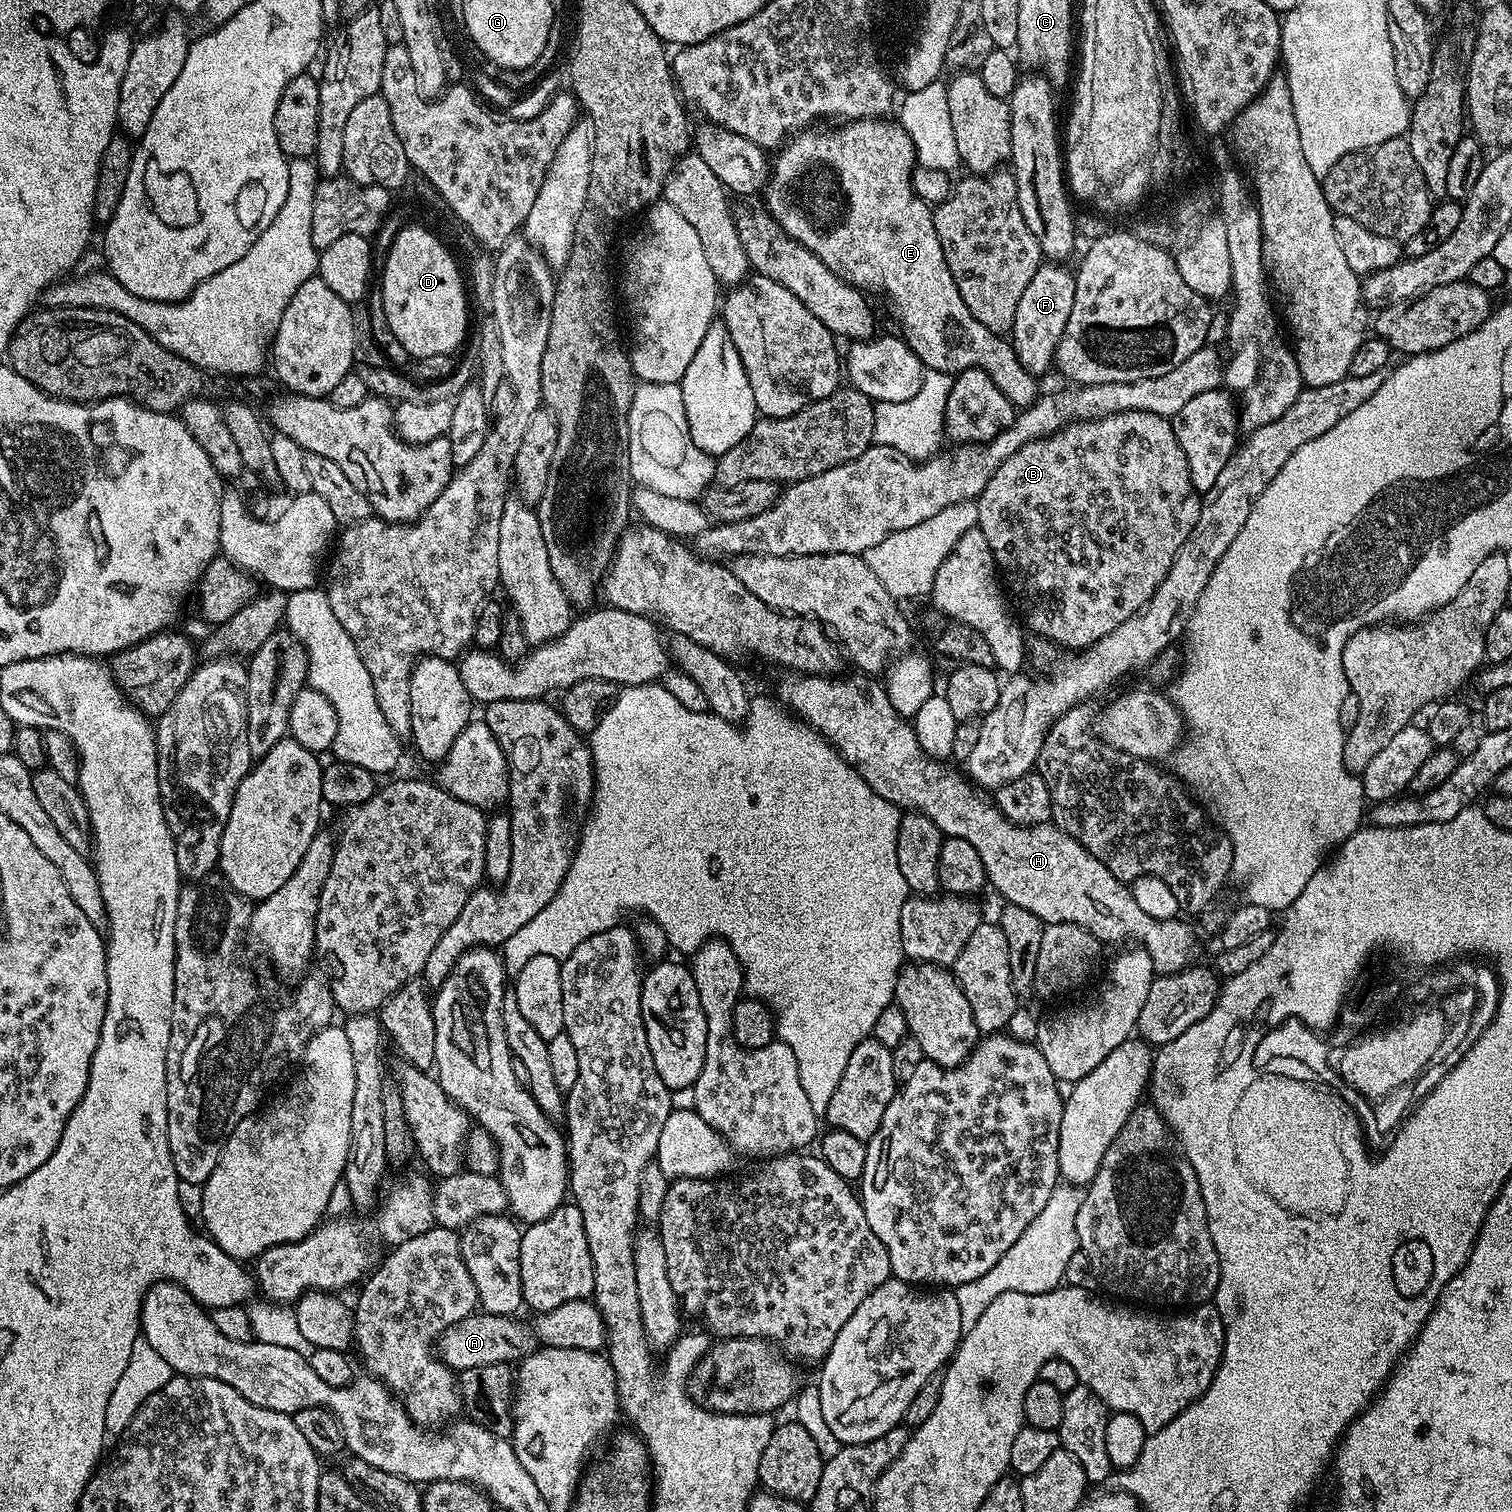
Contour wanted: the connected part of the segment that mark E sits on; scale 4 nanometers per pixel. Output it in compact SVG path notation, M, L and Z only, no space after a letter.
M873 118L870 120L854 120L850 126L832 126L829 132L812 132L813 130L801 130L791 137L775 153L774 159L770 164L771 176L766 185L766 191L763 193L762 199L766 203L766 211L775 218L778 226L782 226L782 230L790 238L794 238L802 246L806 246L806 250L813 252L818 259L831 272L835 272L836 277L845 280L847 284L854 288L863 290L865 293L885 292L888 300L892 303L892 312L896 315L896 320L900 323L899 331L902 333L903 339L914 350L914 354L920 356L920 360L924 363L925 369L933 368L939 372L947 372L955 374L957 372L965 372L971 368L983 368L986 374L990 374L990 378L994 382L994 386L998 386L998 390L1002 390L1002 394L1011 402L1013 409L1023 410L1035 404L1041 395L1042 389L1039 388L1037 377L1032 376L1022 366L1022 362L1018 362L1018 354L1012 349L1011 343L1003 335L991 332L986 326L982 326L982 322L978 322L978 318L974 318L974 314L970 314L970 310L962 302L962 294L958 294L958 286L954 282L954 274L950 274L950 266L946 266L946 258L942 250L942 242L938 242L938 234L934 230L934 218L932 217L933 209L925 202L912 188L912 173L917 167L916 151L910 142L910 138L906 134L906 130L900 127L899 123L892 122L884 118Z

